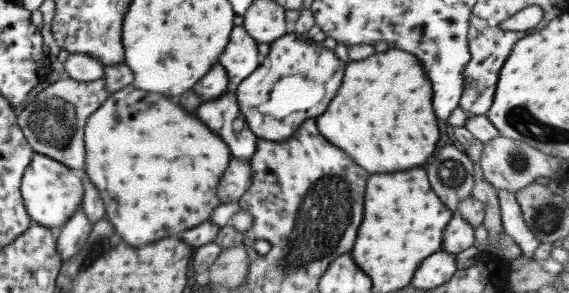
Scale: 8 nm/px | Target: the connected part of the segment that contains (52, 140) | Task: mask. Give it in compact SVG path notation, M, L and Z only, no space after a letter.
M67 76L31 95L17 115L17 123L24 139L34 153L60 162L70 169L84 167L83 130L86 118L108 98L105 80L77 81Z

